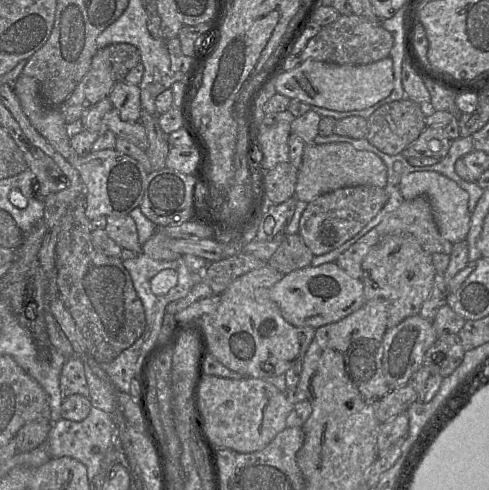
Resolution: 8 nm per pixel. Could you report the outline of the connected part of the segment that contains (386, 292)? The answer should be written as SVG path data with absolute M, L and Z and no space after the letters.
M386 235L366 254L362 261L365 301L382 298L387 304L387 328L398 325L405 318L419 314L423 302L431 293L436 270L432 256L411 235Z

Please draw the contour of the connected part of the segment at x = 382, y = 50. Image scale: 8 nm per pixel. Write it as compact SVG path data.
M340 15L335 22L323 26L321 30L307 42L298 56L300 58L300 63L305 60L316 60L338 65L360 65L373 63L388 57L392 47L393 36L381 26L381 23L371 23L363 15Z

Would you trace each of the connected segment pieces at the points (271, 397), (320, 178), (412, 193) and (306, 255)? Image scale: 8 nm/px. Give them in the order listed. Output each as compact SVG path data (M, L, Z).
M206 375L199 393L205 431L217 449L252 453L264 449L284 430L286 418L293 409L285 392L261 378L231 379Z
M346 142L309 143L303 151L302 164L298 169L298 180L294 196L298 200L309 203L324 193L342 187L370 185L384 188L386 182L386 166L374 153L367 150L358 150Z
M412 172L400 179L400 193L404 200L418 196L428 199L438 230L447 241L454 244L466 239L471 215L468 210L469 195L455 181L438 172Z
M299 234L284 235L284 239L267 264L286 275L311 265L314 257Z

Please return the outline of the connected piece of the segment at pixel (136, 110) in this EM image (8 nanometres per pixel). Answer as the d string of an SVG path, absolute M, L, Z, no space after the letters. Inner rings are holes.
M124 81L116 82L108 98L123 121L140 121L141 97L139 85L128 84Z

